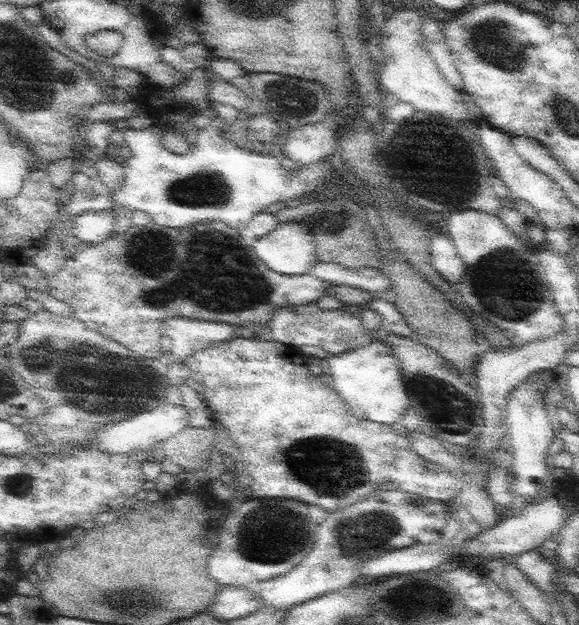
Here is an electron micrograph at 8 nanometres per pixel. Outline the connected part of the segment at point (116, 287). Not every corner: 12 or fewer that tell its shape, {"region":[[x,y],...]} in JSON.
{"region":[[222,221],[71,239],[45,275],[83,324],[163,358],[163,322],[270,324],[325,297]]}

